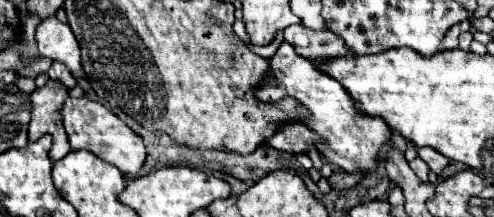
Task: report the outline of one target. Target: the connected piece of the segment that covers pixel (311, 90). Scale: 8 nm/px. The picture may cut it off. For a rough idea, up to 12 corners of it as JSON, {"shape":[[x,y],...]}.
{"shape":[[280,44],[256,88],[306,106],[316,148],[346,172],[376,168],[390,138],[340,82]]}

